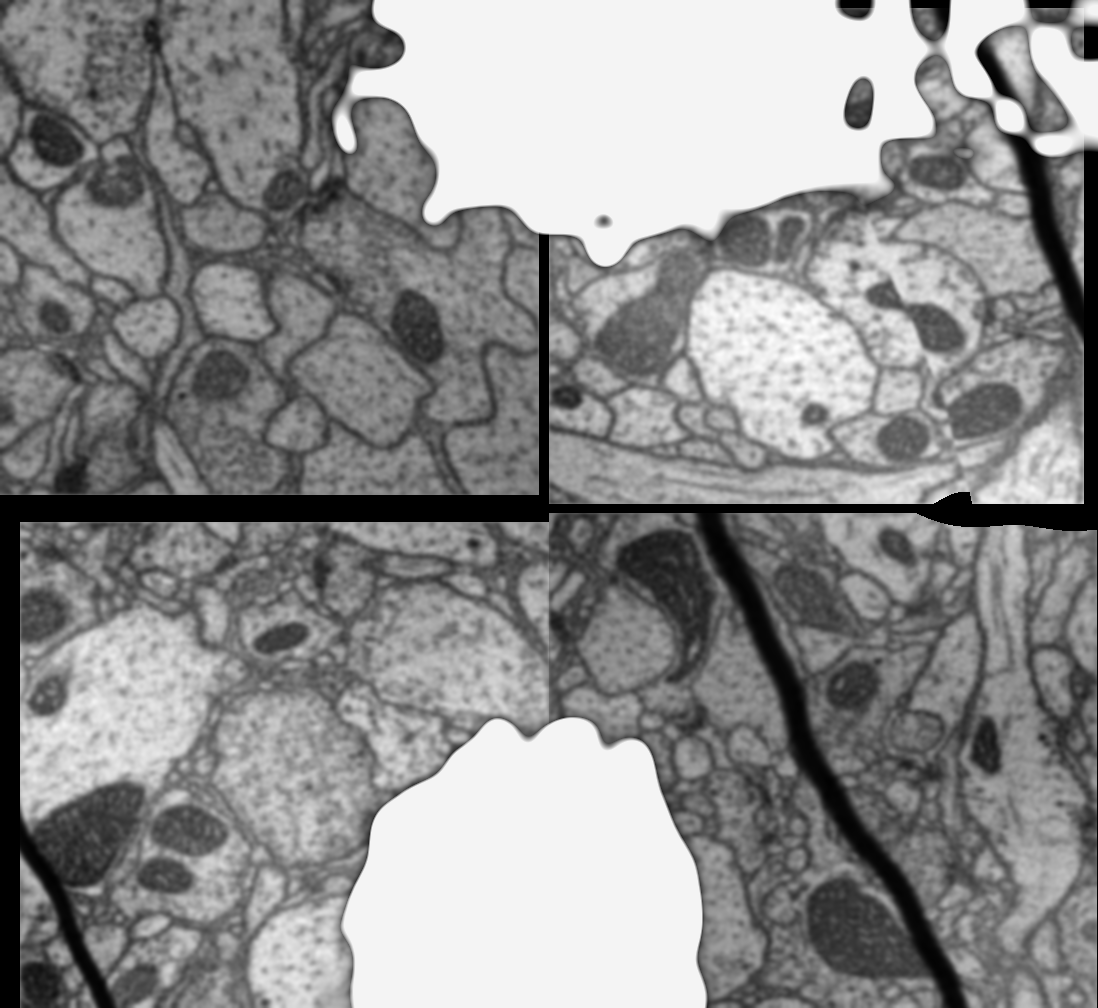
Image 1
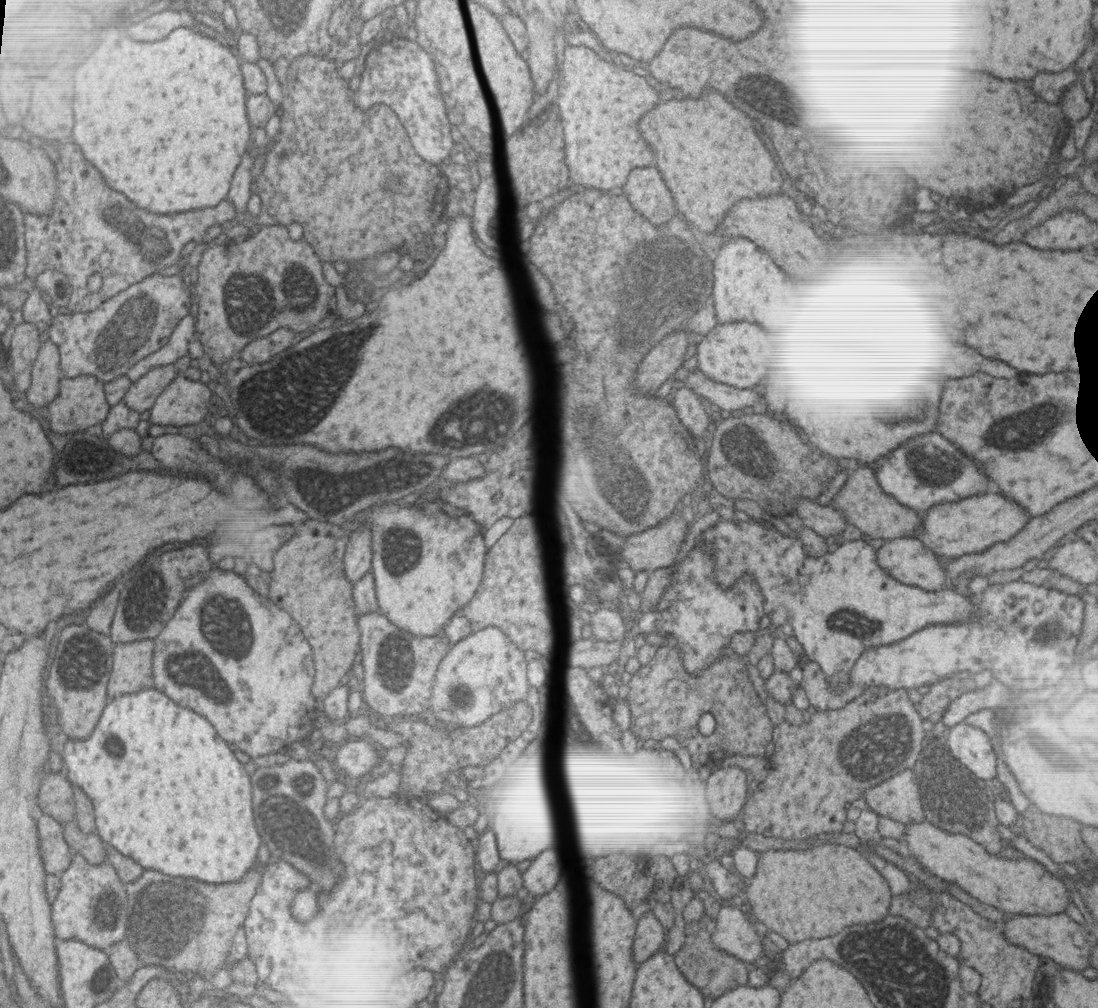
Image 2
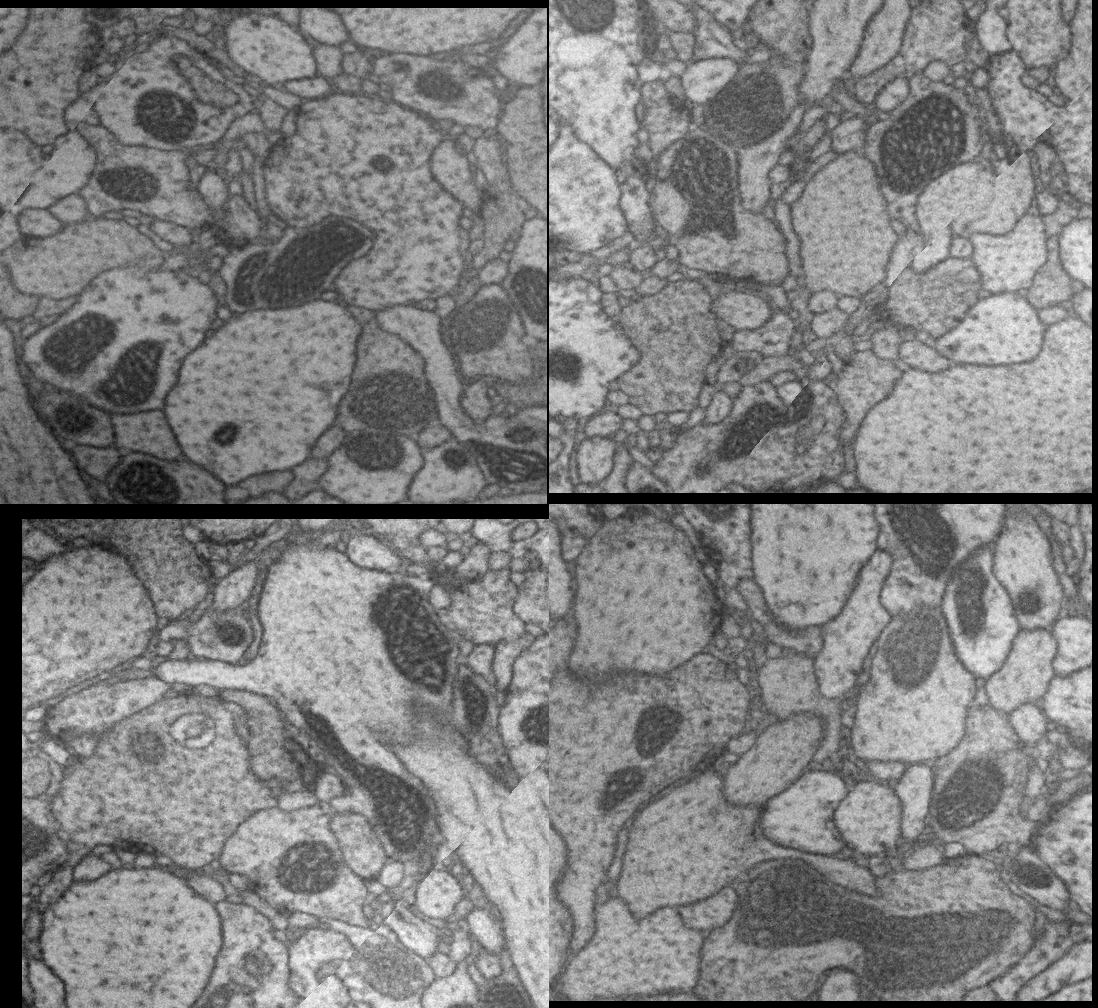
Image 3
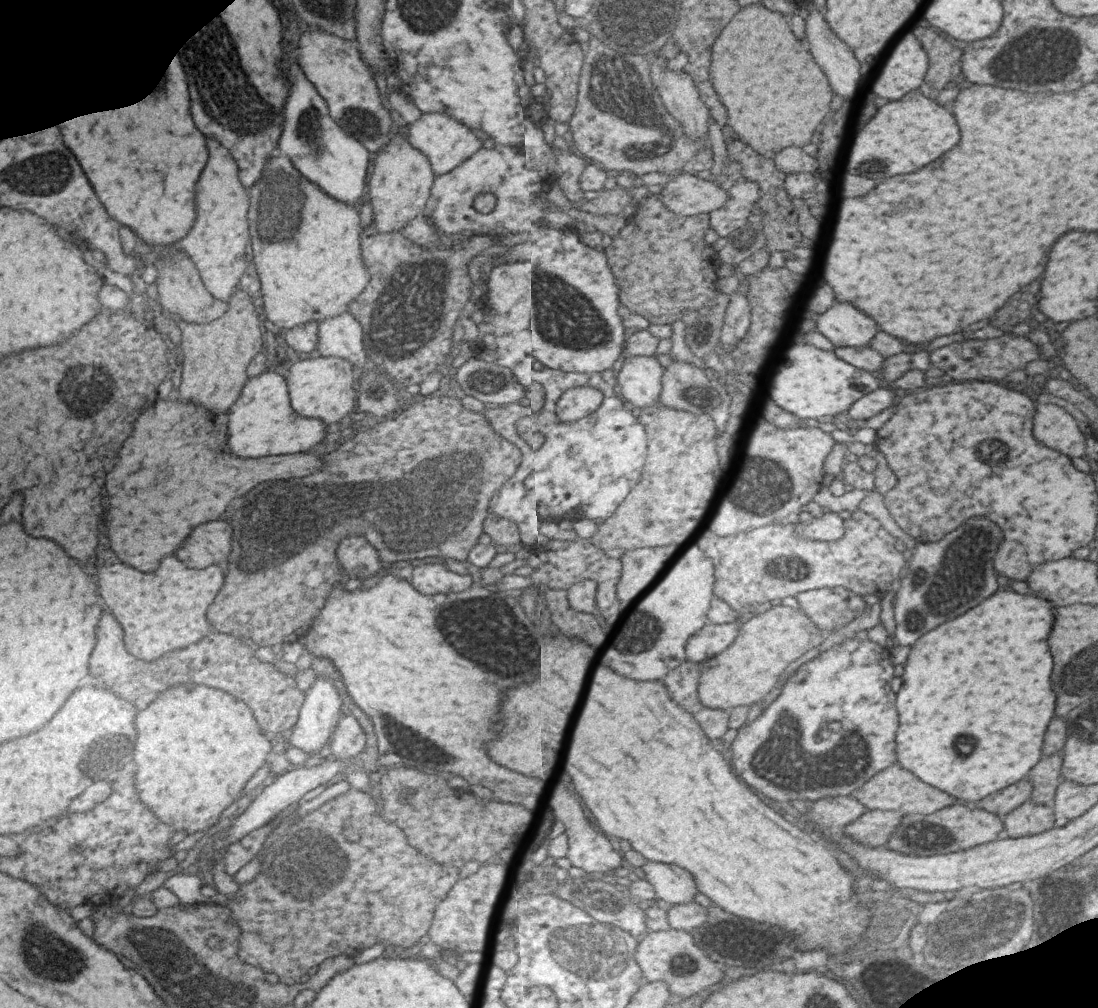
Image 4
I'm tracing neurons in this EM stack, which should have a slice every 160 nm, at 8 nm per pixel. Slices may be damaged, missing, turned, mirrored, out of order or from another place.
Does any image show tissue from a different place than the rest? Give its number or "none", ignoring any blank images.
none

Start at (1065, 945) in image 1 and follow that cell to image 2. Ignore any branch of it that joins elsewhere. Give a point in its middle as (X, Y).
(636, 283)

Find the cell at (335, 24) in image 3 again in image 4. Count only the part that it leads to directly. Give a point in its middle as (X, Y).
(842, 325)

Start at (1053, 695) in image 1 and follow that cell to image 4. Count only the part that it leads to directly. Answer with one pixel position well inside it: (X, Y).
(446, 142)

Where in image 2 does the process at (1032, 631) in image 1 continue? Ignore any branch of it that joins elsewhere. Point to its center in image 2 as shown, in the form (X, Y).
(1038, 538)

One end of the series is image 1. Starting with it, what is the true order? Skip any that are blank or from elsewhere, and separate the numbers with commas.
1, 2, 3, 4

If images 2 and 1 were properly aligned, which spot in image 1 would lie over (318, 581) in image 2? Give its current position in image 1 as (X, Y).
(1012, 249)

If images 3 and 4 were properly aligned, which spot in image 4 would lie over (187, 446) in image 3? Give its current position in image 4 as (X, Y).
(931, 786)

